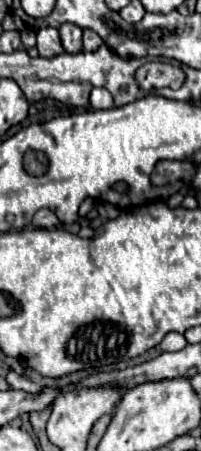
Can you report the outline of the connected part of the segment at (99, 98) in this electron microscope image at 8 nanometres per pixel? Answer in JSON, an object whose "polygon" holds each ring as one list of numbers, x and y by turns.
{"polygon":[[94,88,90,92,90,106,94,110,106,110,106,108,112,106,112,102,114,100,112,100,112,96,110,96,110,92,106,88]]}

